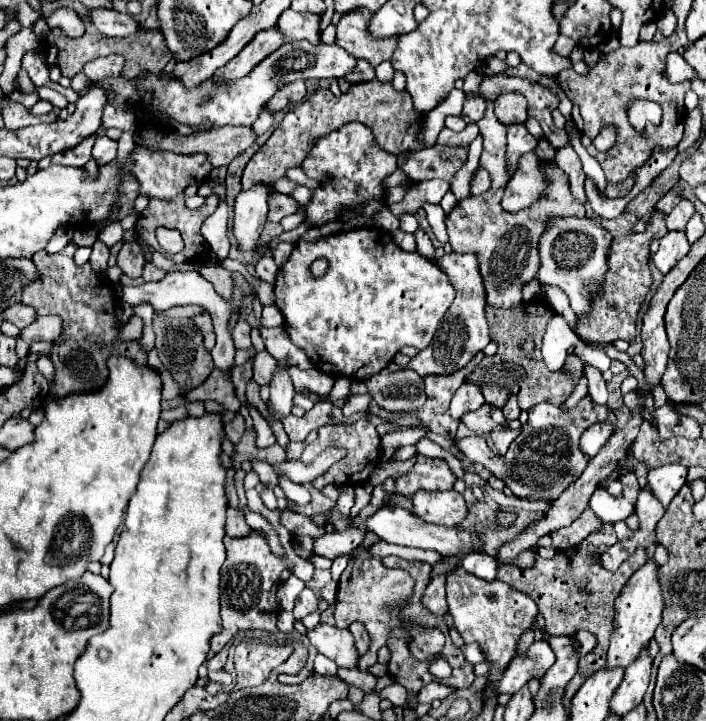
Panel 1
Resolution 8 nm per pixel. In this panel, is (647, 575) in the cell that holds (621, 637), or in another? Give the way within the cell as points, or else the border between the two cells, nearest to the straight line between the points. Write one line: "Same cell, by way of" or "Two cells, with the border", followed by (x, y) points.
Same cell, by way of (624, 641), (626, 631)

